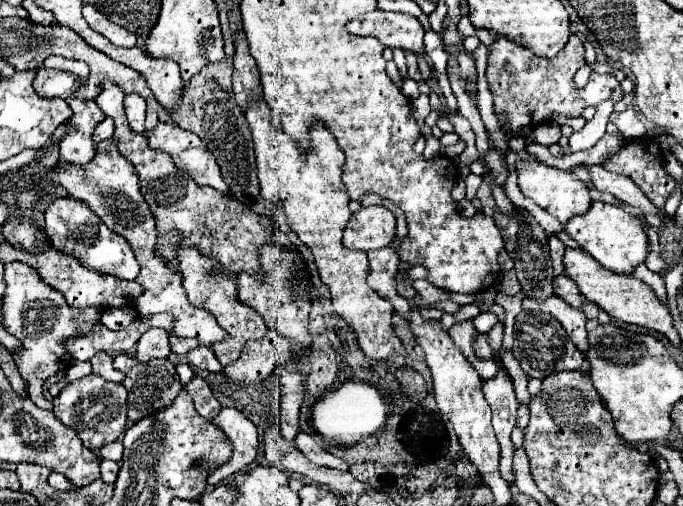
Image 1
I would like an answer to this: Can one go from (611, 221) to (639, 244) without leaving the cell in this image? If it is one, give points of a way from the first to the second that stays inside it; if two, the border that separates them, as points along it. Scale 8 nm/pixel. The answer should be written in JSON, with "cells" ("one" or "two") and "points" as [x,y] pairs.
{"cells":"one","points":[[623,238]]}

